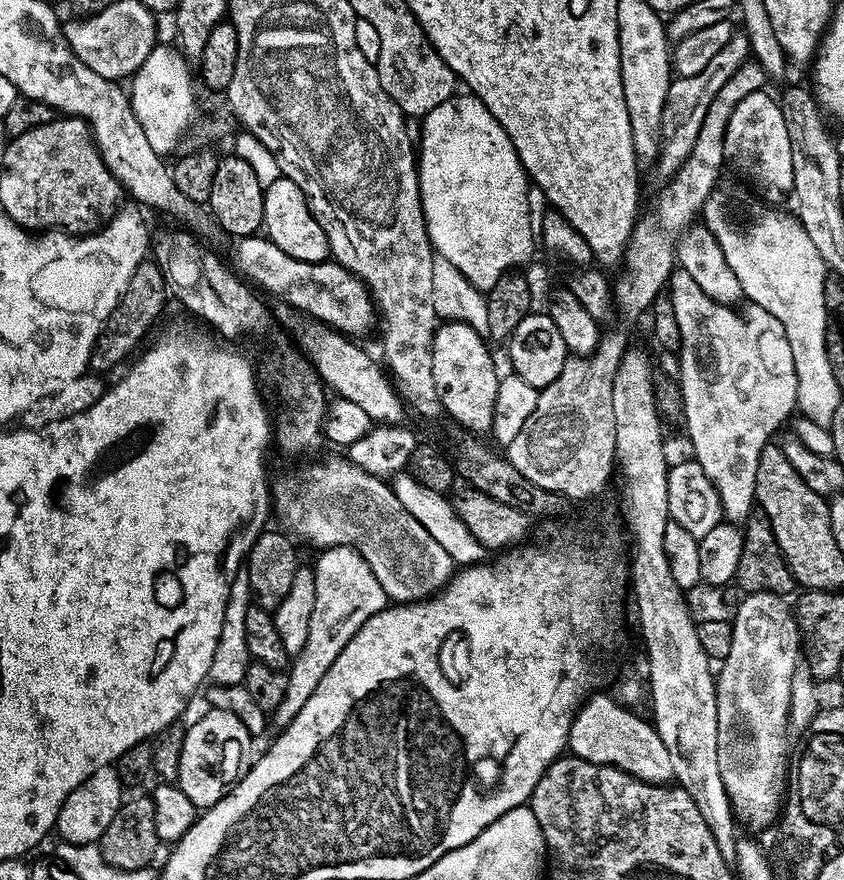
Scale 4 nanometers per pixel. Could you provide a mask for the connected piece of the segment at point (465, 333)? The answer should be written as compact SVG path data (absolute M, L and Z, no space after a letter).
M448 322L435 334L432 342L433 374L437 383L441 404L448 416L452 415L460 423L461 429L484 434L492 427L492 418L496 415L496 395L501 377L496 376L496 368L492 365L492 356L484 345L482 337L476 333L477 329L467 322Z

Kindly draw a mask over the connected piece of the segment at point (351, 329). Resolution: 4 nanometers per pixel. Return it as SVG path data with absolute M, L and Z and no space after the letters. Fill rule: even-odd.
M258 234L237 237L232 244L231 267L247 283L254 285L257 289L262 288L274 296L277 299L277 303L294 307L294 309L300 310L303 314L307 314L307 316L319 320L319 322L323 322L352 338L361 338L360 336L369 330L372 324L372 306L366 300L365 286L360 279L350 274L348 269L334 263L334 260L308 263L305 260L294 259L293 256L286 254L272 240Z

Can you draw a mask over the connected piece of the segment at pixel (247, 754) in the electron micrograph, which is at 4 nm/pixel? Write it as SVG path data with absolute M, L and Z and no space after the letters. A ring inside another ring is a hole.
M216 708L208 712L196 725L189 727L184 734L184 745L182 746L180 760L180 777L178 786L190 802L194 802L197 809L207 810L216 804L223 796L227 796L239 780L247 774L248 769L254 763L252 756L252 743L254 737L248 732L247 726L231 710Z

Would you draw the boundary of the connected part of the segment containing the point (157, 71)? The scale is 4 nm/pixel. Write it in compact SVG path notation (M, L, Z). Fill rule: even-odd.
M157 43L135 73L131 81L132 88L130 87L132 112L146 136L151 138L155 152L161 156L166 156L179 147L184 134L190 130L199 115L189 61L175 45L169 44Z

